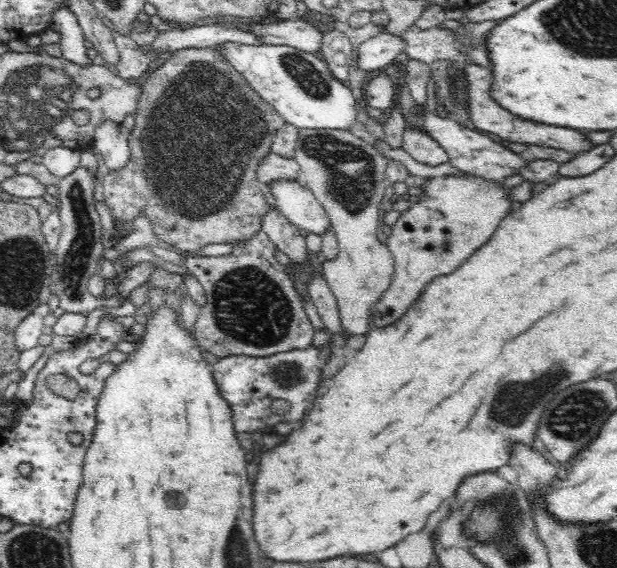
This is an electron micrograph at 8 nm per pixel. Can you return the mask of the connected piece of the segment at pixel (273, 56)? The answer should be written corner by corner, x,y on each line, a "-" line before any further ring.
226,42
221,54
239,71
254,92
279,114
285,123
303,130
345,130
356,122
356,99
351,89
333,75
319,56
289,45
258,45

